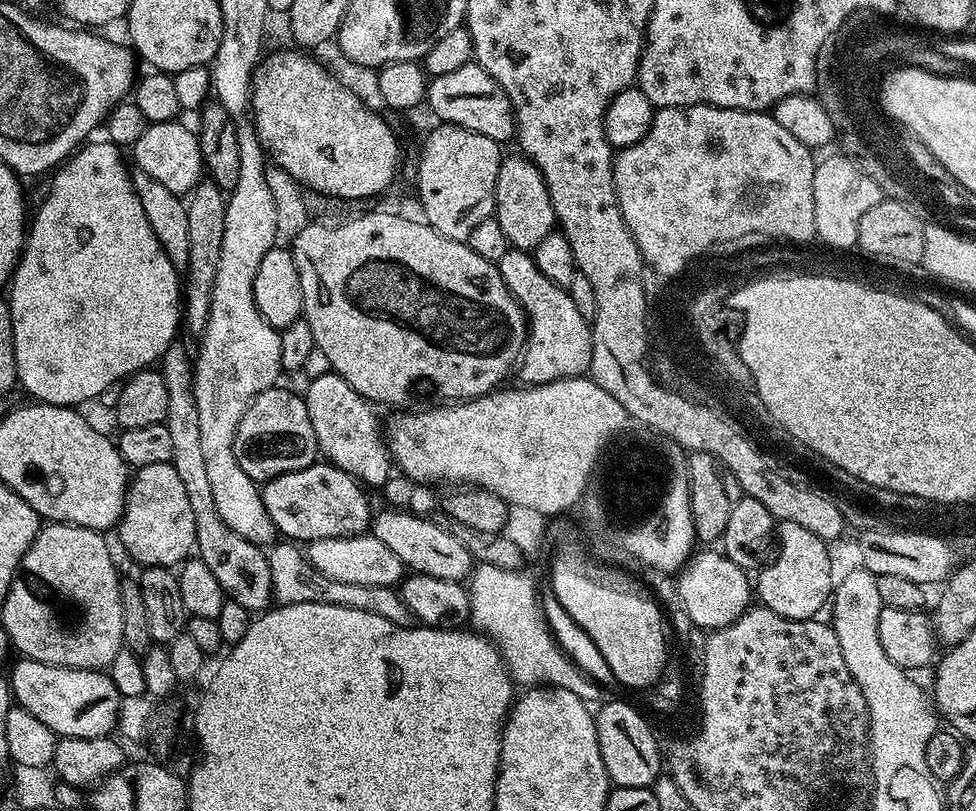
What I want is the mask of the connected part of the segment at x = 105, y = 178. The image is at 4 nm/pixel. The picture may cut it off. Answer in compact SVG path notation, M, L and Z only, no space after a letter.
M111 142L92 143L85 143L83 147L74 152L63 167L51 177L53 180L48 190L48 197L37 210L36 217L33 220L31 217L24 250L20 254L16 271L12 273L10 287L7 289L9 292L6 293L10 317L13 318L14 358L19 387L24 387L32 395L29 397L33 401L63 408L84 406L80 404L102 395L111 384L119 385L125 378L155 365L164 355L164 351L170 345L177 343L176 331L181 331L182 328L182 276L173 266L166 250L158 242L158 238L154 238L154 230L150 230L150 222L146 222L146 210L142 210L142 202L138 202L138 194L132 185L129 165L124 165L124 160L120 157L121 149L117 145Z

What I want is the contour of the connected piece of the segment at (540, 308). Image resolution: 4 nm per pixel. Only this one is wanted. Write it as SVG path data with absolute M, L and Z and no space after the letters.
M509 247L508 252L502 254L498 267L502 282L506 282L510 294L528 317L528 342L518 368L524 379L521 381L525 385L545 384L585 375L592 366L592 330L590 322L578 314L578 306L574 306L567 288L550 282L550 278L538 270L531 255L520 248Z

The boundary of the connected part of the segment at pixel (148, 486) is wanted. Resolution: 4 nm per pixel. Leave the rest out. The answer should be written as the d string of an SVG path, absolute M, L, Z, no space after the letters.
M171 462L142 466L131 473L119 532L121 546L140 566L175 569L193 555L197 547L193 508Z

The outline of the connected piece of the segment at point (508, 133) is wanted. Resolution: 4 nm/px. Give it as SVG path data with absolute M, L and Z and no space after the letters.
M475 62L458 66L458 70L451 74L431 77L428 80L426 108L437 116L437 121L474 130L474 134L486 134L486 138L497 142L511 141L516 130L516 117L510 98L501 90L498 82L494 82L494 78L490 78L490 74L486 74L486 70Z

